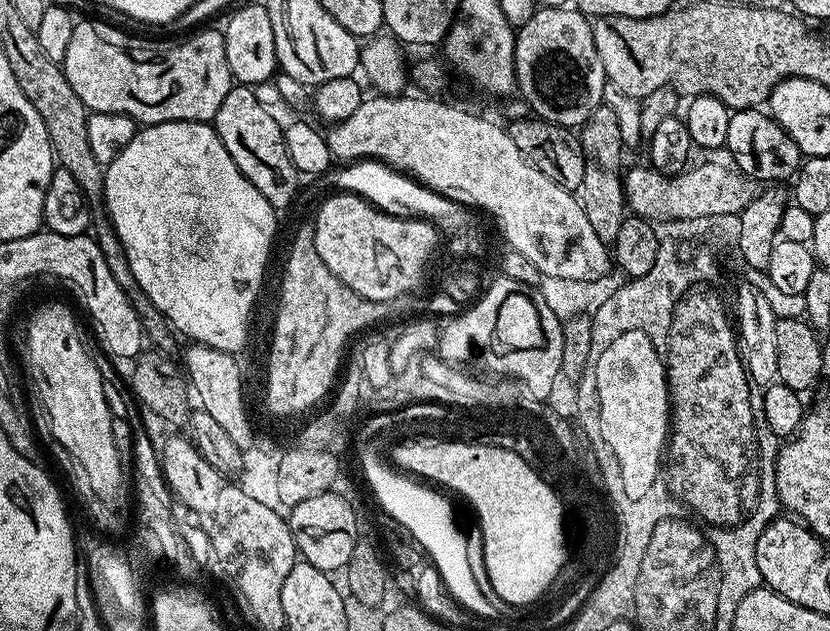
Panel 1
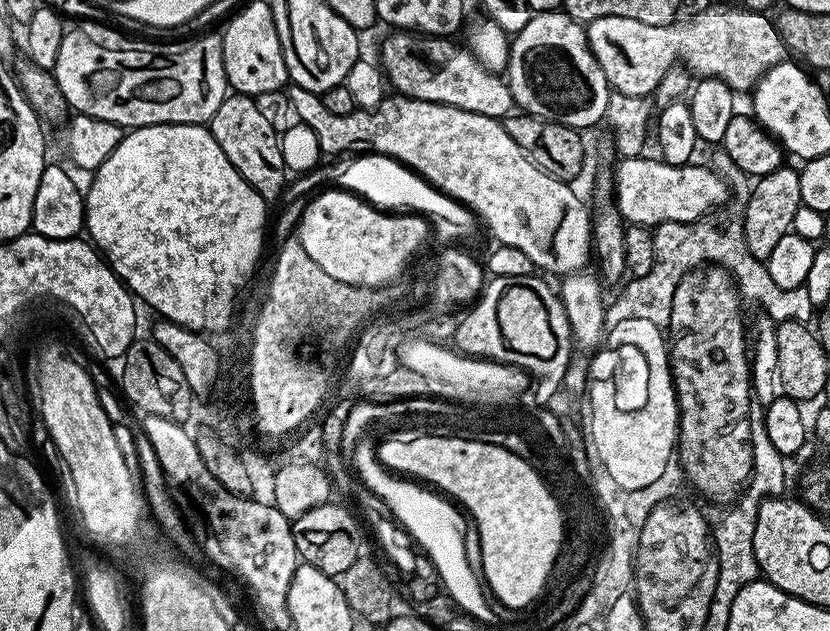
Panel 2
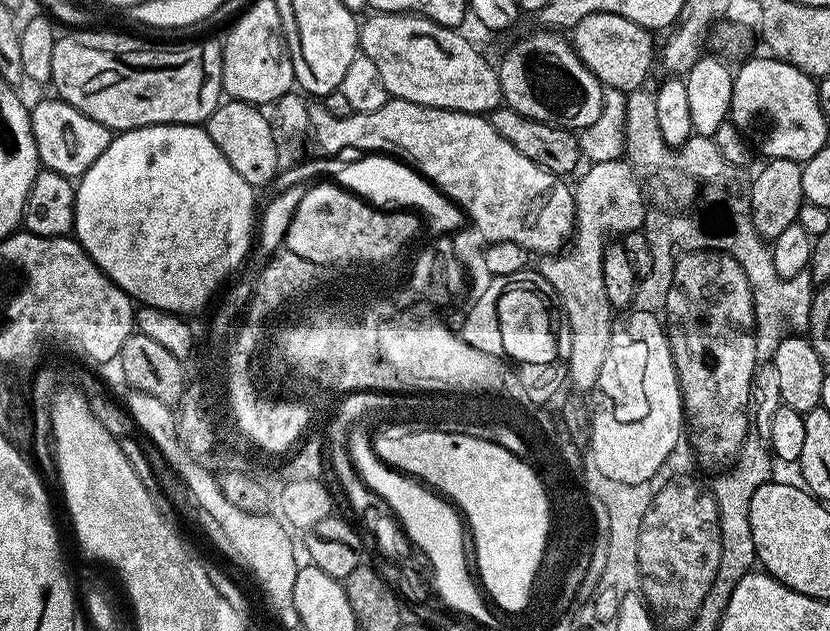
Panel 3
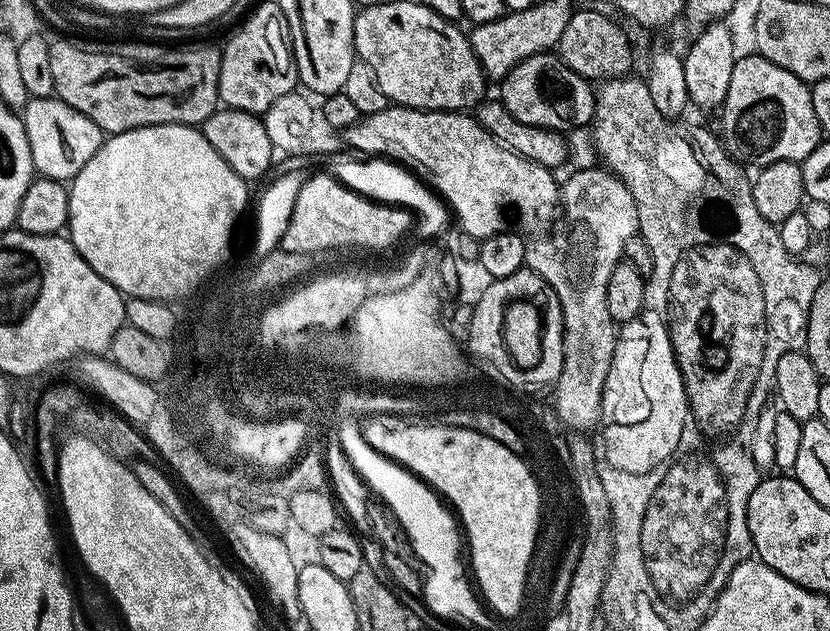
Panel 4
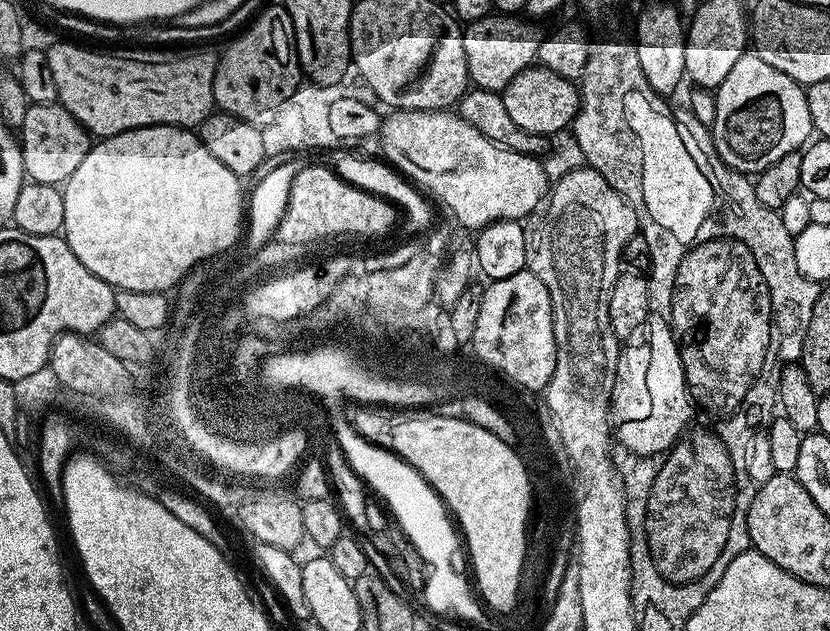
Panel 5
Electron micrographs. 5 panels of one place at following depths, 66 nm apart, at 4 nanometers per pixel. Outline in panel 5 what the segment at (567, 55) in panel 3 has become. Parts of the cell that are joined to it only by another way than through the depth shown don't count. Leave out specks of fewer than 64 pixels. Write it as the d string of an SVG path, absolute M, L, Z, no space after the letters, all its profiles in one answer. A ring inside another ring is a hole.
M533 66L522 70L506 86L502 93L506 114L510 114L510 122L530 134L552 138L557 132L563 132L575 121L580 110L580 90L573 81L562 78L562 74L554 74L554 70Z

